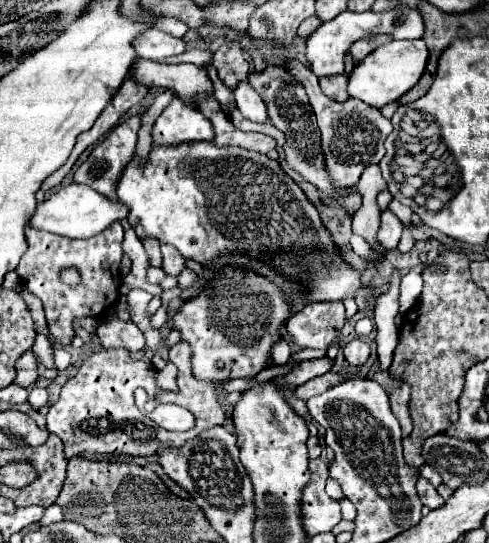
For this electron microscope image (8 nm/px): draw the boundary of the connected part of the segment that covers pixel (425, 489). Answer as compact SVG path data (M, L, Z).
M420 476L418 482L416 482L416 490L418 490L418 496L420 496L422 504L428 506L430 510L434 510L438 504L444 502L444 498L436 492L436 488L434 488L426 478L422 478L422 476Z

